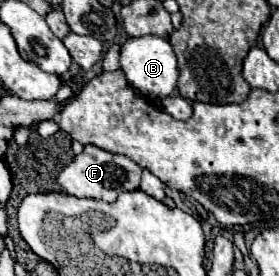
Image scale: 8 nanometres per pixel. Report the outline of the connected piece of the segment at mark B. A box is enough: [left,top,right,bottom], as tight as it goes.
[120,36,178,100]

